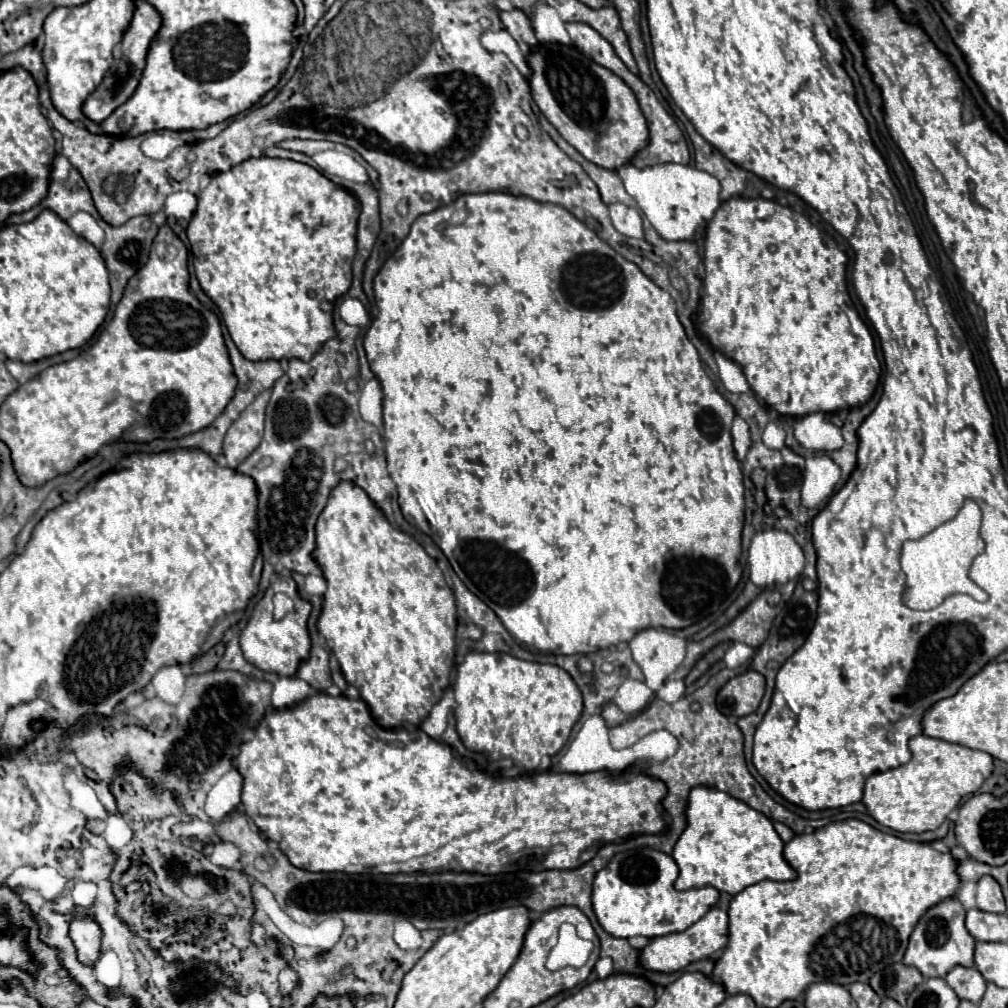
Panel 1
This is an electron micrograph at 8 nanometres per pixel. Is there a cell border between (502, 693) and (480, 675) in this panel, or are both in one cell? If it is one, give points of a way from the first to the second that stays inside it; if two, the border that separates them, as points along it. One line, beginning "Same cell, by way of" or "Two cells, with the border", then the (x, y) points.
Same cell, by way of (486, 678)

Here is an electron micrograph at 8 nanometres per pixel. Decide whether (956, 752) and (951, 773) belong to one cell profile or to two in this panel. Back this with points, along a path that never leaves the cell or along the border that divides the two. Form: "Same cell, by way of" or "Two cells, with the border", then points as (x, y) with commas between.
Same cell, by way of (952, 761)

